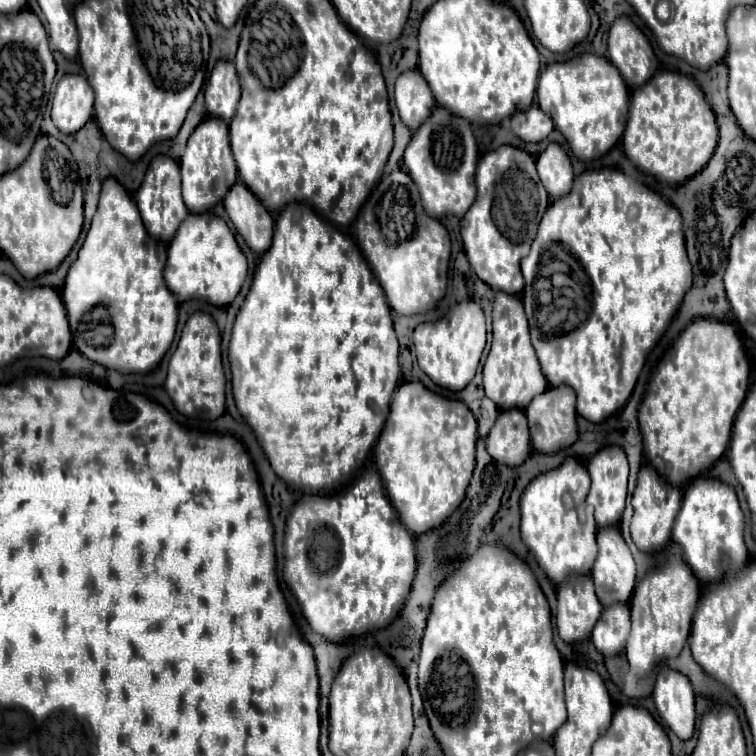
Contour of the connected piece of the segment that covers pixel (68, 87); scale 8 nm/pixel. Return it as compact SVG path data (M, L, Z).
M66 74L52 98L52 120L62 134L78 132L90 118L94 92L84 76Z

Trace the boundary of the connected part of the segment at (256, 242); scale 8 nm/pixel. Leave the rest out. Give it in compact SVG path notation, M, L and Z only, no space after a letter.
M238 180L228 196L224 198L224 208L254 254L264 254L272 246L274 220L260 200Z

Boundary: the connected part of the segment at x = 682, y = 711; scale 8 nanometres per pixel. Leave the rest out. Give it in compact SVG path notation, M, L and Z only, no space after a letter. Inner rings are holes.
M662 668L654 684L654 704L664 724L680 738L690 740L696 724L694 692L690 680L670 668Z

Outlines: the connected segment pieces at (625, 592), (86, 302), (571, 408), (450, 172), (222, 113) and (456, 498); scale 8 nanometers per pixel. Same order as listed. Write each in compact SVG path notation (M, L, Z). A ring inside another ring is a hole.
M616 526L600 528L598 530L598 558L596 558L594 568L590 572L600 604L602 606L612 606L616 602L628 602L636 585L636 572L634 558L630 554L620 530Z
M108 178L102 184L98 212L84 246L78 252L78 260L70 266L64 290L60 292L74 332L74 346L88 360L120 374L152 372L160 364L174 340L178 322L178 300L166 288L162 278L164 260L166 244L148 236L136 202L114 178ZM108 310L112 320L108 320ZM78 324L84 338L78 334ZM86 340L92 346L88 346Z
M568 386L548 388L544 394L536 396L530 406L524 410L530 426L530 440L532 448L540 454L556 454L562 448L568 448L578 438L578 424L576 424L576 392Z
M440 106L418 128L418 132L414 132L404 152L404 164L418 186L424 210L438 220L448 214L462 218L464 212L472 206L472 200L476 198L476 162L478 148L470 124L460 116L452 116L448 110Z
M220 60L214 66L204 96L210 116L222 118L226 122L232 120L236 112L236 104L240 100L240 82L232 62Z
M408 382L402 384L392 398L390 414L384 426L384 432L380 434L380 440L374 448L376 456L376 468L382 476L386 494L396 508L400 522L412 532L412 534L424 534L432 528L438 528L448 516L460 506L464 500L464 492L470 484L472 470L474 470L474 446L476 446L476 418L468 410L466 404L460 400L448 400L442 398L430 390L426 390L420 382Z

